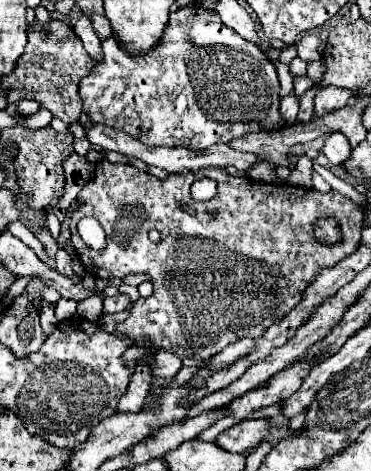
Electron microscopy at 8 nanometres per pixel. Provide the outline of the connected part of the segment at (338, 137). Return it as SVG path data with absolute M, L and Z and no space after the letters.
M331 134L327 140L325 140L325 146L323 146L323 154L329 158L331 164L335 166L341 166L345 160L351 158L351 144L347 142L347 138L343 134Z

